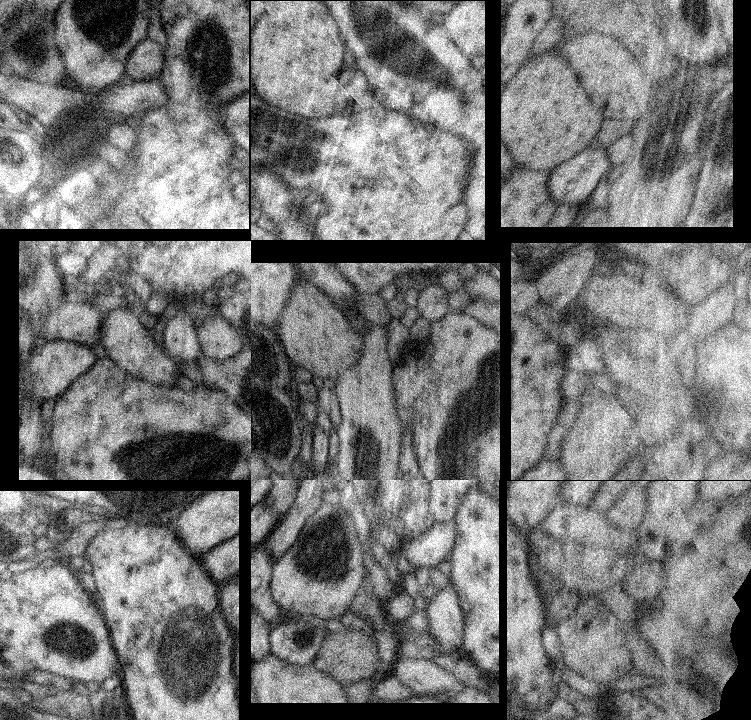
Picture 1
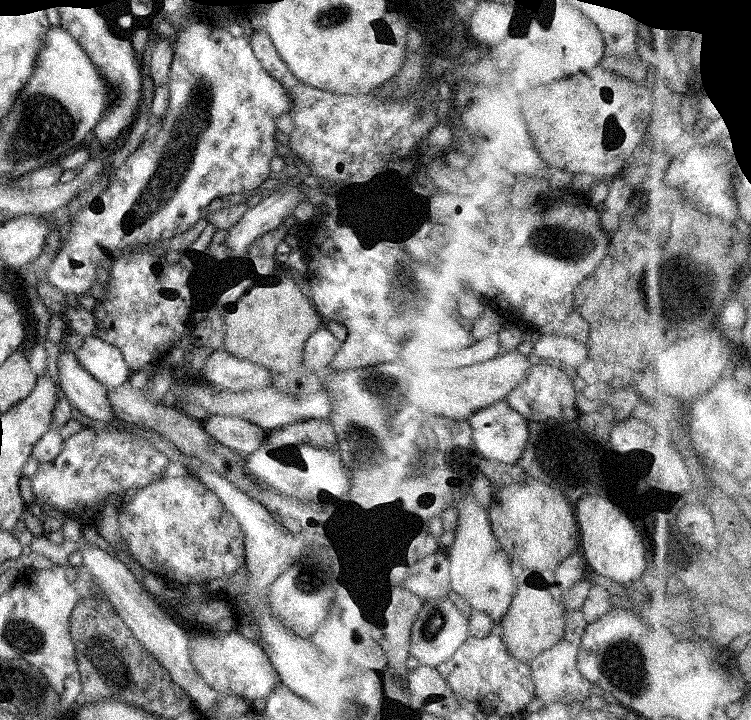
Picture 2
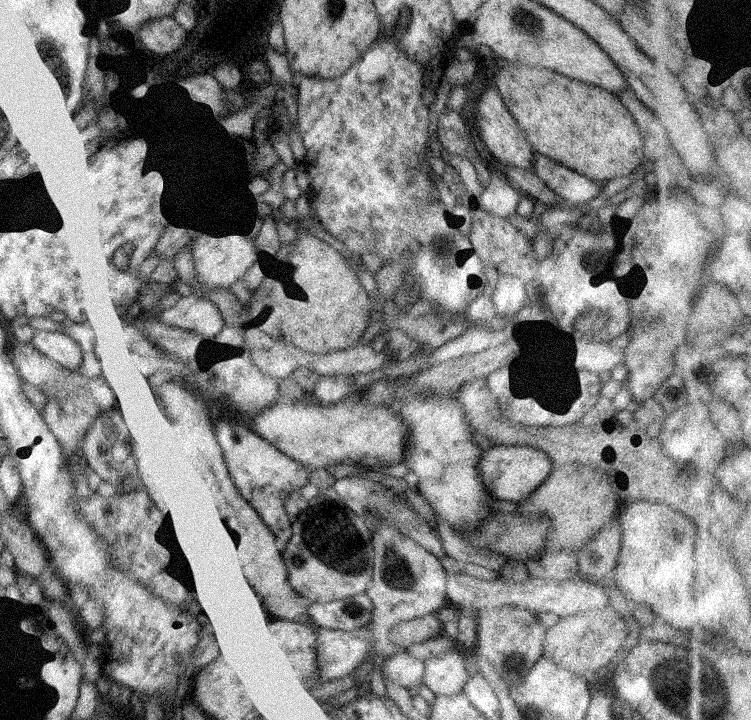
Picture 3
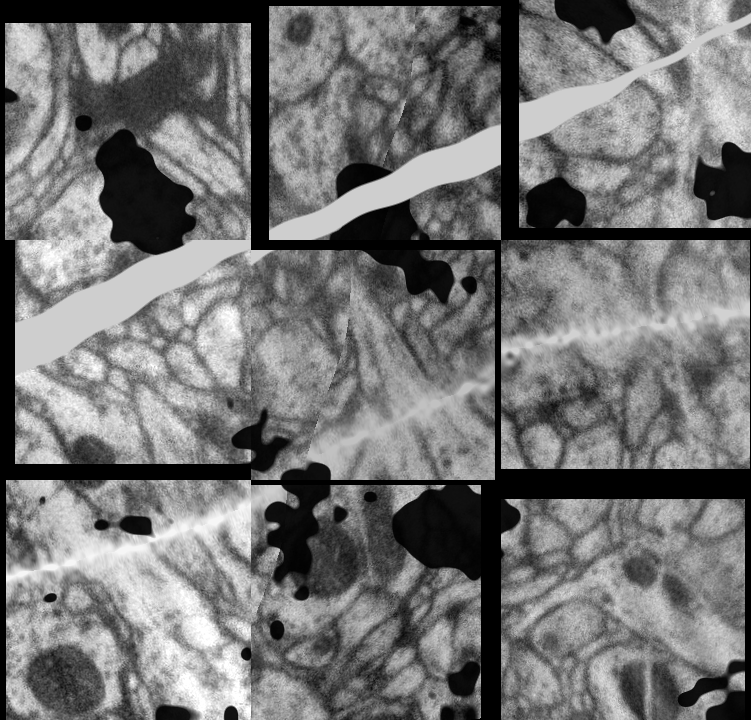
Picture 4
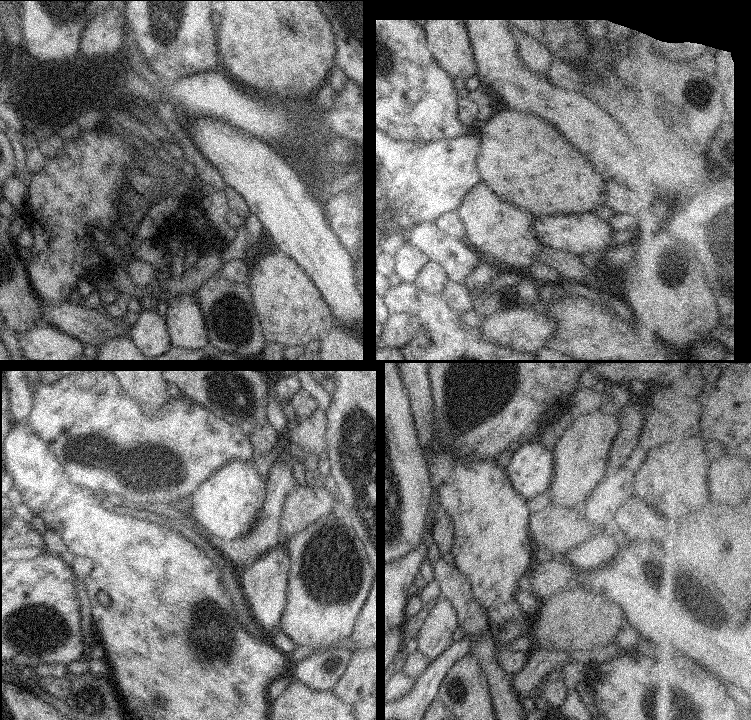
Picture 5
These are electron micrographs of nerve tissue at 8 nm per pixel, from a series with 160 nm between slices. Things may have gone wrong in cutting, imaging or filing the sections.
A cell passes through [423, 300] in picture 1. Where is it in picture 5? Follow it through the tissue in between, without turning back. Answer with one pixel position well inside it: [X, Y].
[409, 259]

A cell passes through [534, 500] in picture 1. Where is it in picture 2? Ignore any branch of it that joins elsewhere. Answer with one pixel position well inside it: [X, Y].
[500, 430]

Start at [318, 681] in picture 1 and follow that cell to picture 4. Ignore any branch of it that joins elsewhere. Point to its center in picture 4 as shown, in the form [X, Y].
[285, 716]

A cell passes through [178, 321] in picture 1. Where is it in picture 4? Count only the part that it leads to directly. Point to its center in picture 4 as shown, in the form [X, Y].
[184, 358]

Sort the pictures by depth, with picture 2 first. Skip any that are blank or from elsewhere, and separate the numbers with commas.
2, 3, 4, 5, 1

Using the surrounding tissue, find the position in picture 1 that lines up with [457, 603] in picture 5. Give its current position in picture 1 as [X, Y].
[469, 623]

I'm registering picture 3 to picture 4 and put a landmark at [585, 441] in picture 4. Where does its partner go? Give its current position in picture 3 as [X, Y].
[582, 447]

